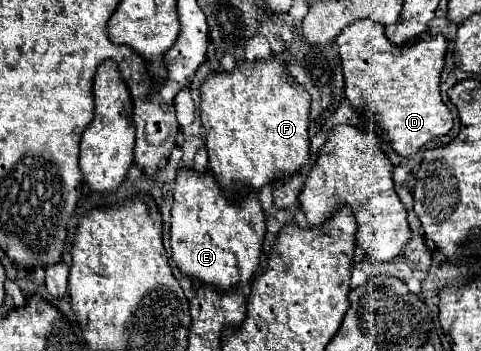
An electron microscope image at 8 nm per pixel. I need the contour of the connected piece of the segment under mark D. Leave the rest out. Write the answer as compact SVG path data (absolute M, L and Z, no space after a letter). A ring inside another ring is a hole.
M359 20L343 28L335 44L339 46L349 102L353 108L365 102L365 108L375 116L399 156L415 156L427 142L449 134L453 116L443 104L439 88L447 50L447 40L441 34L425 36L407 46L395 46L385 38L385 28L379 22Z

